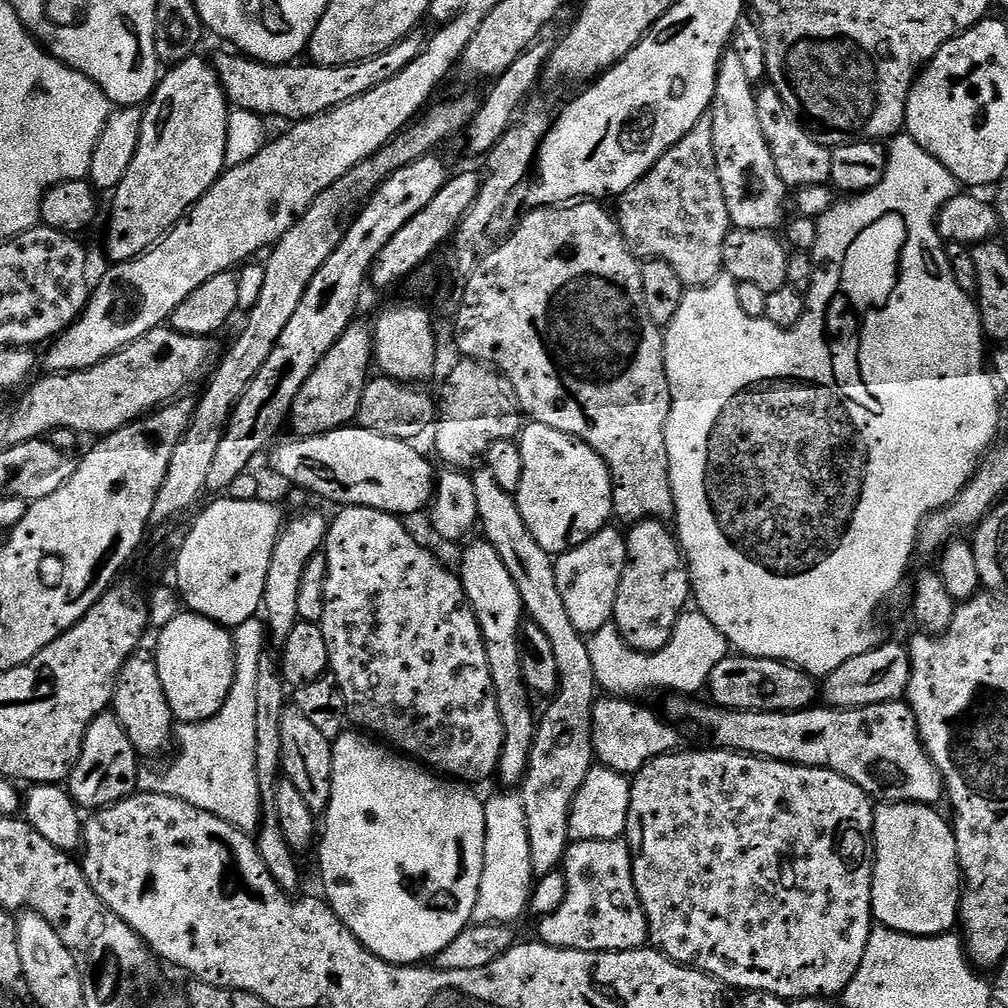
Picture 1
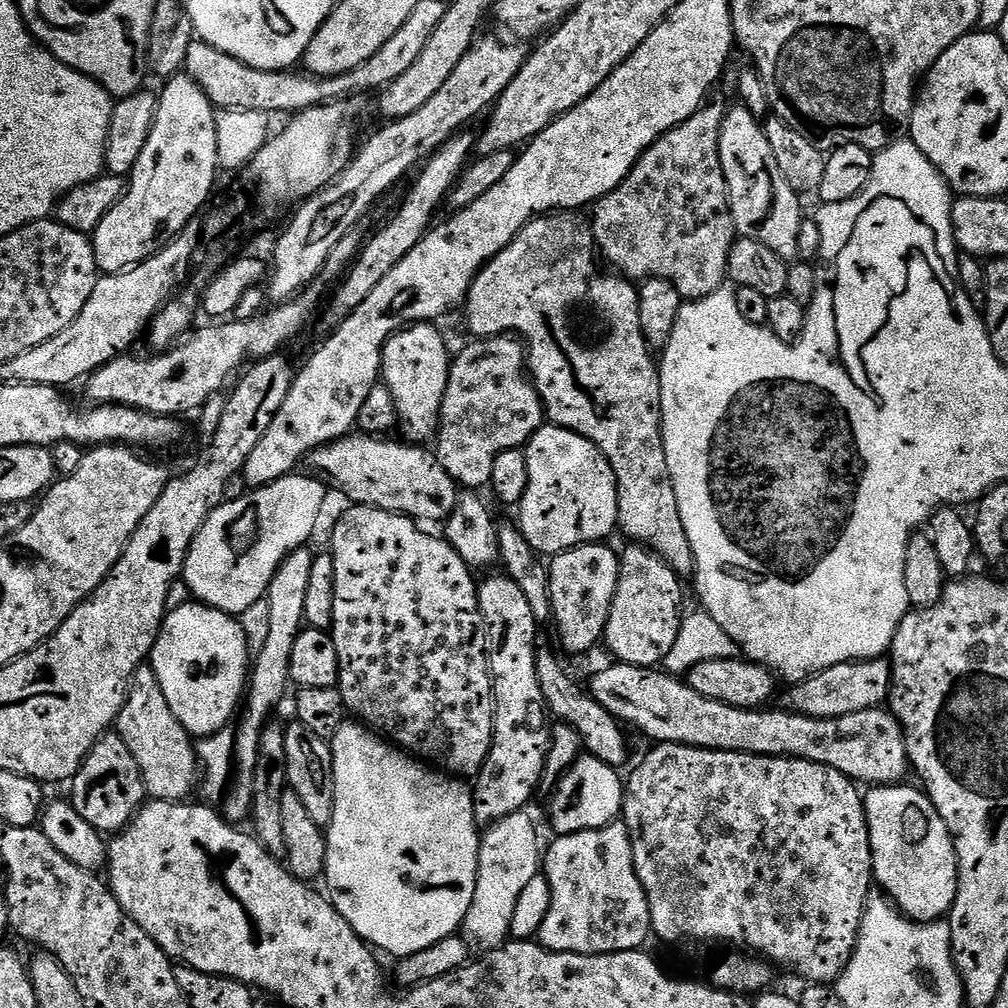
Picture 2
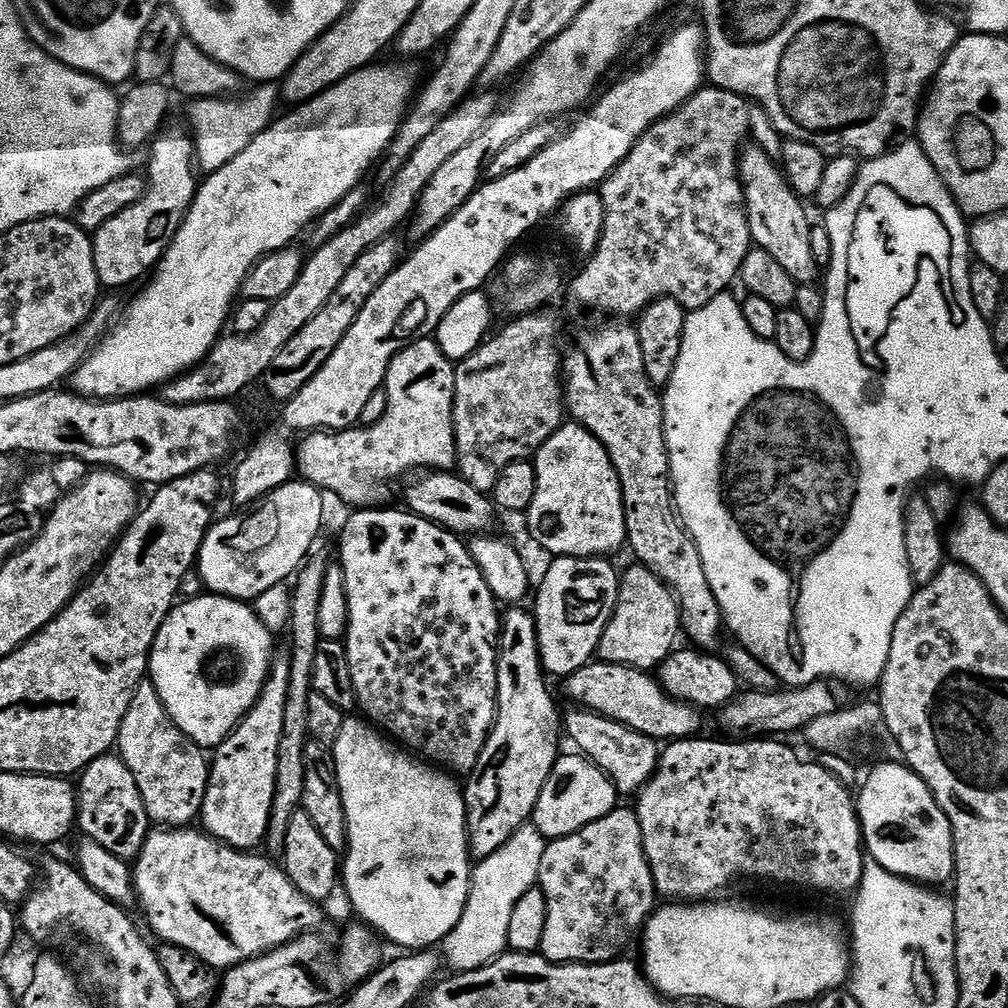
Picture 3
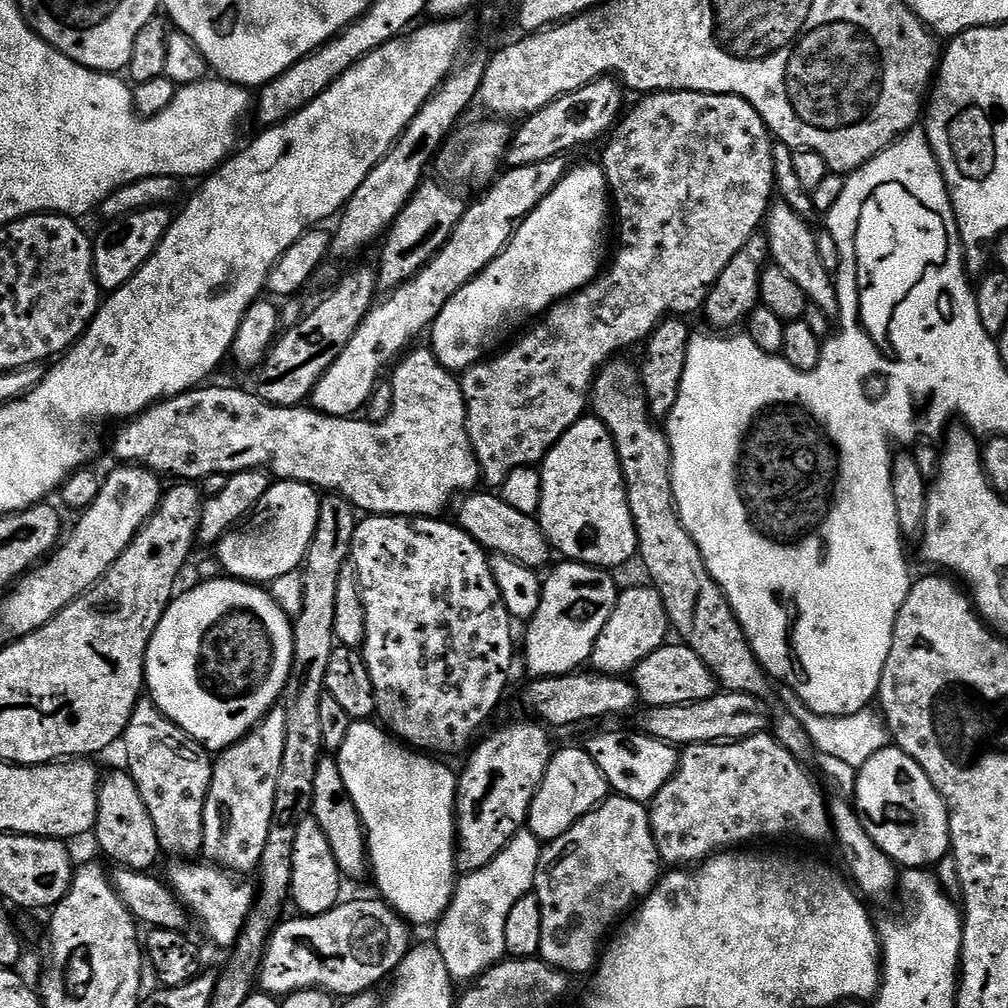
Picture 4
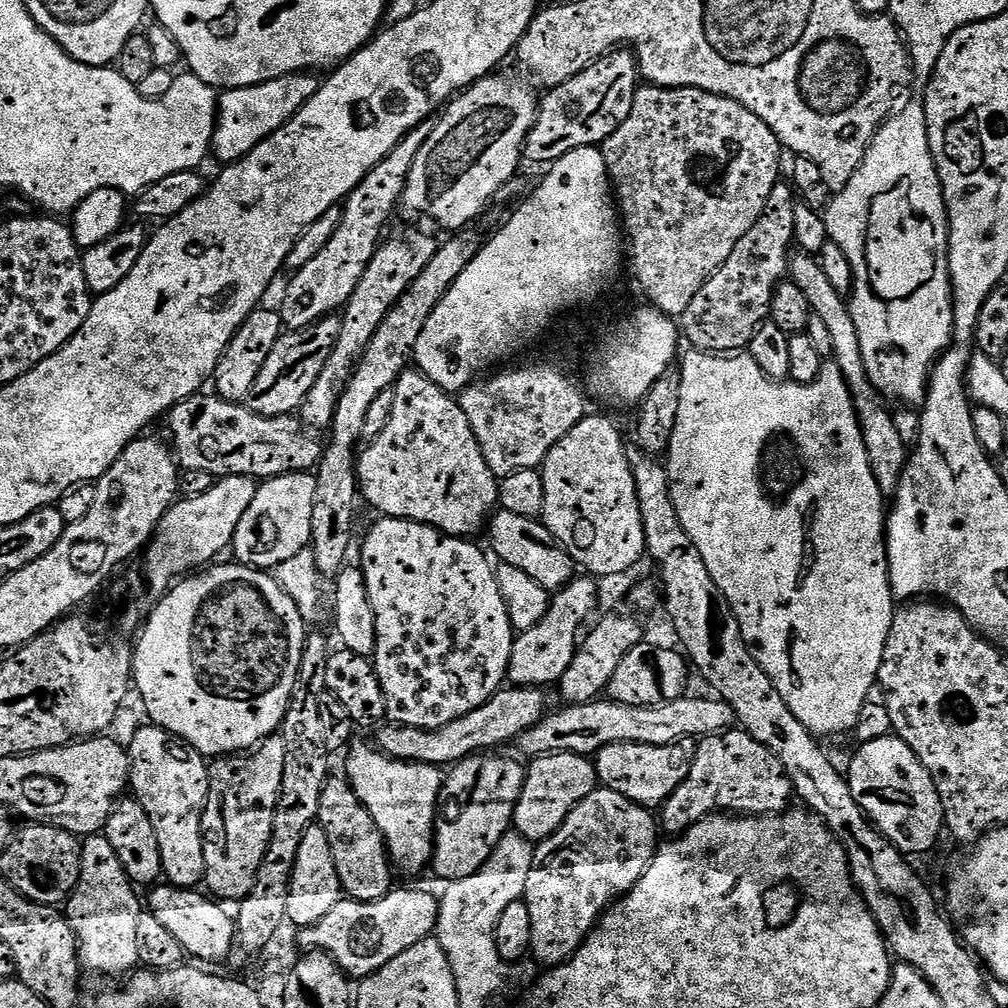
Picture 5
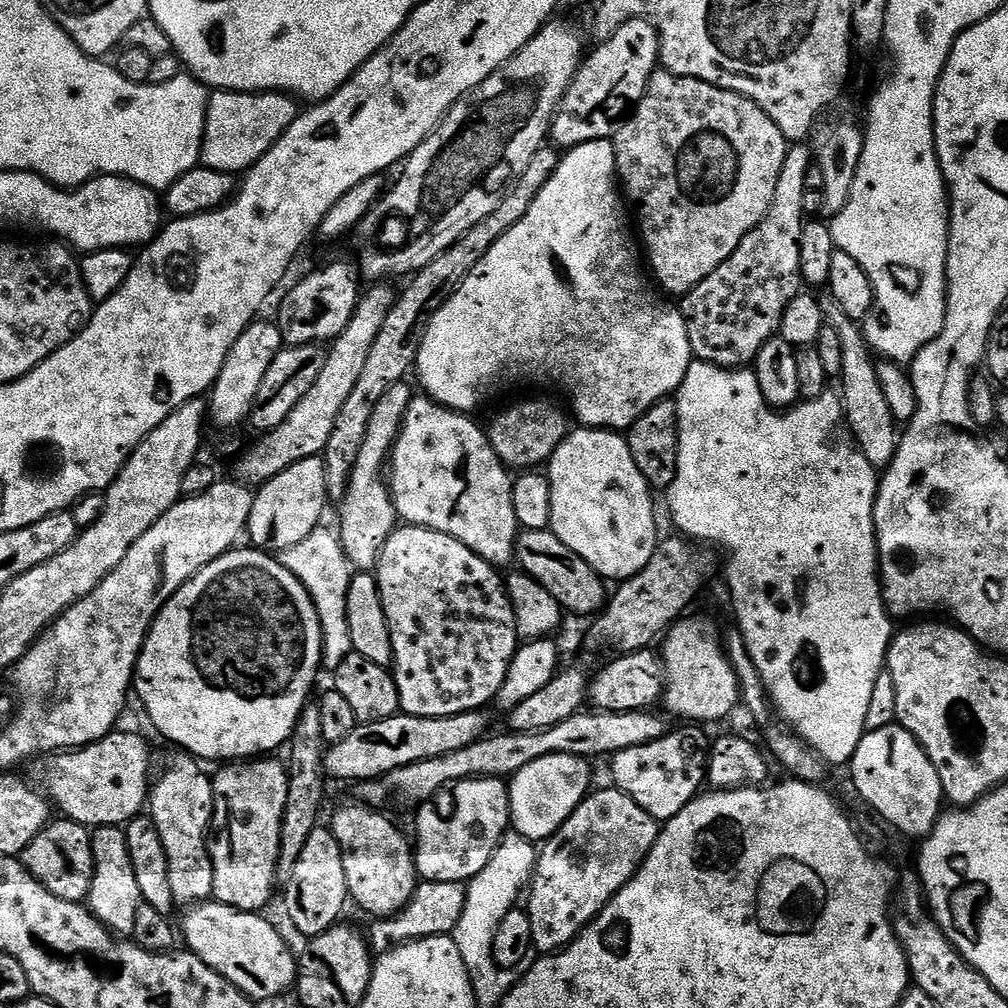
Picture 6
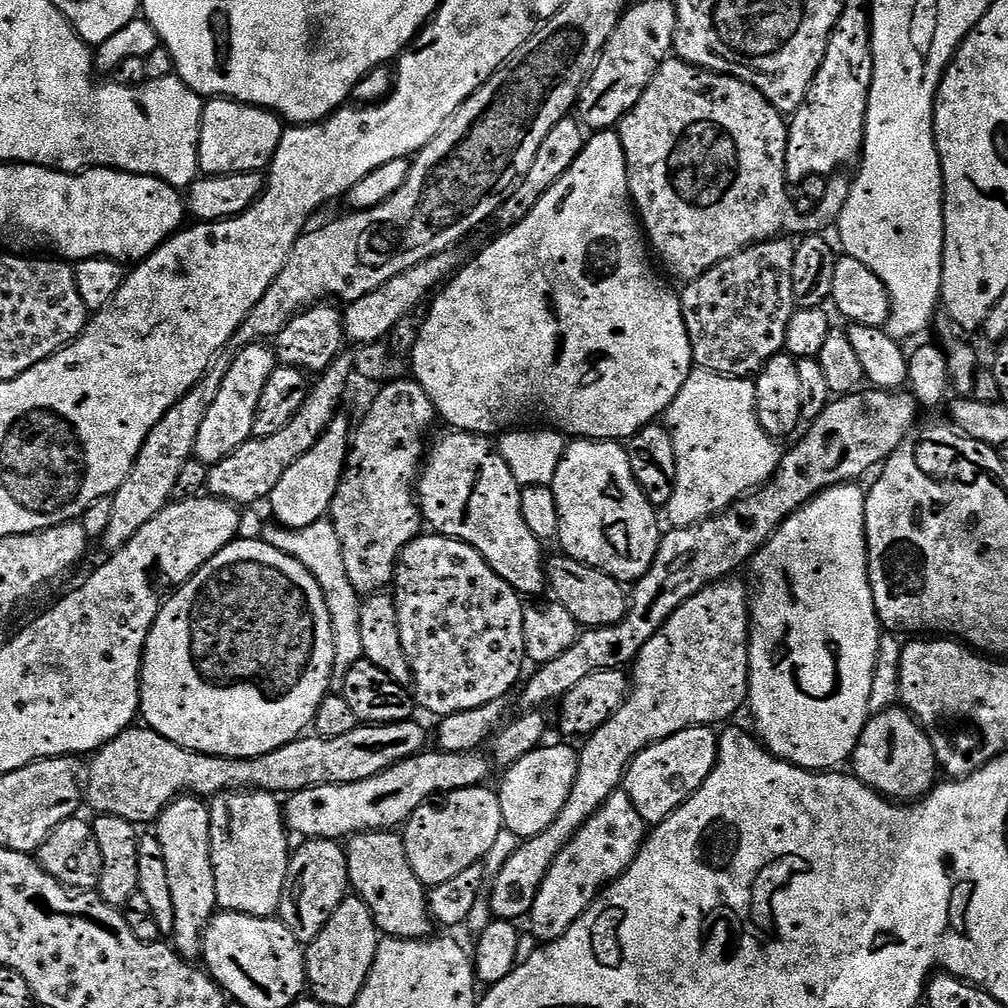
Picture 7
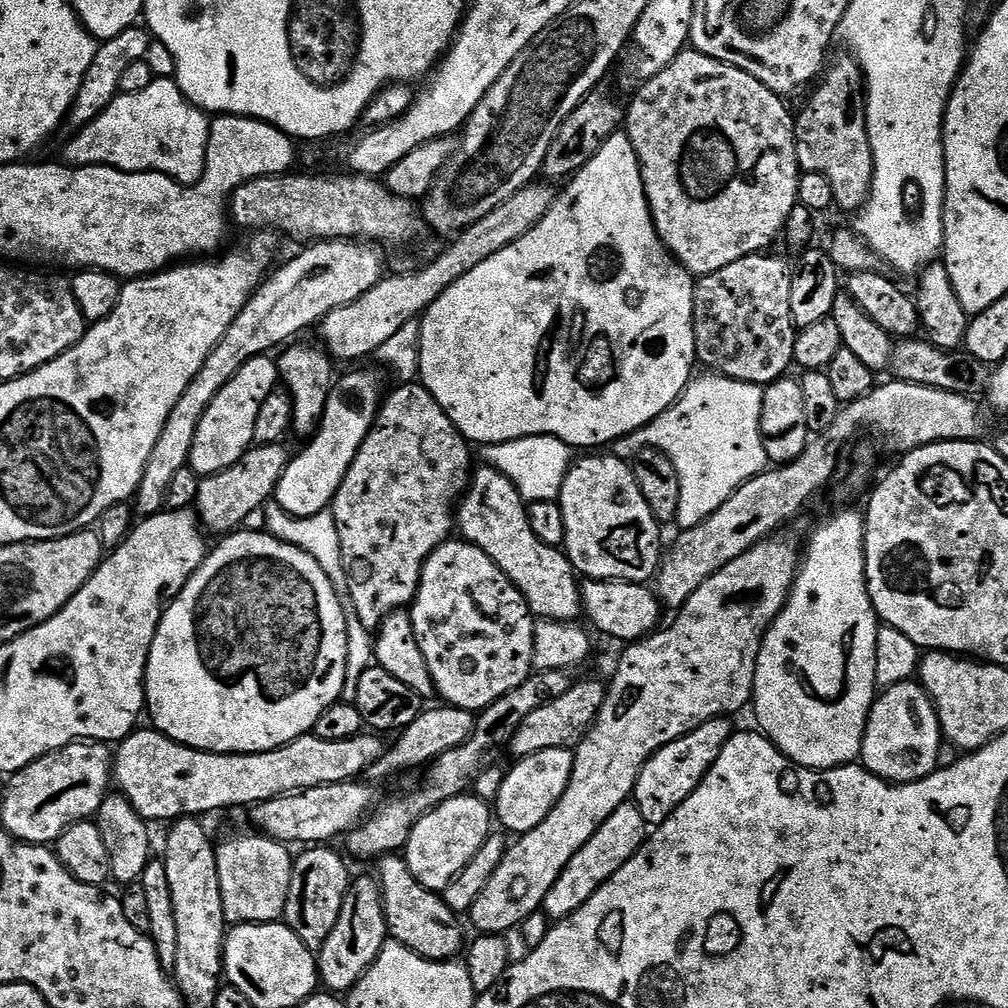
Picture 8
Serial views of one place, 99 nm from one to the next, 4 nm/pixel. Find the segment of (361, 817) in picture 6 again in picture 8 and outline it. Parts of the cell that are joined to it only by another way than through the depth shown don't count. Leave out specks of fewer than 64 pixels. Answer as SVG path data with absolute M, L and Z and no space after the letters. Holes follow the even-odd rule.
M403 855L381 856L376 866L374 872L380 881L389 937L427 960L457 959L466 948L464 928L460 925L461 917L450 910L450 906L446 906L443 895L421 886L418 878L410 874Z

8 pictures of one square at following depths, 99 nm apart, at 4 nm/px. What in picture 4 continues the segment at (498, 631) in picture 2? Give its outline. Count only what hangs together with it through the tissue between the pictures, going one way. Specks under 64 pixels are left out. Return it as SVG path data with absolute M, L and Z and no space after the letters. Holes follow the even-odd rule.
M539 722L528 723L532 724L508 724L484 741L481 739L475 745L476 753L469 758L464 773L459 773L456 786L456 867L461 873L476 872L489 864L527 825L532 799L546 774L548 763L552 761L554 751L552 740L548 737L549 729Z

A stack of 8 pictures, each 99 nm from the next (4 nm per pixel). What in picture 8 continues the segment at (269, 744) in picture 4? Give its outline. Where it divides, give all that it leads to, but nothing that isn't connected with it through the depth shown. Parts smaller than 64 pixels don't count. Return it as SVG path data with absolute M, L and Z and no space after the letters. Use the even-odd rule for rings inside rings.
M259 831L232 836L216 850L218 886L222 890L222 910L229 925L275 924L286 910L294 859L289 845L272 840Z

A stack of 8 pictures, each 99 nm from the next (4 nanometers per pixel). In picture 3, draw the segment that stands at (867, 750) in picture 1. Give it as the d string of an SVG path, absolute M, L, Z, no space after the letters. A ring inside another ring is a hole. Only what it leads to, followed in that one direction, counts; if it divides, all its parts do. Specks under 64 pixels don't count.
M597 659L577 672L571 672L563 684L565 690L583 707L591 708L599 716L610 718L630 730L638 730L638 734L646 734L657 742L695 737L699 733L696 731L704 724L700 717L703 716L701 709L671 696L651 671L642 668L608 664L605 660Z

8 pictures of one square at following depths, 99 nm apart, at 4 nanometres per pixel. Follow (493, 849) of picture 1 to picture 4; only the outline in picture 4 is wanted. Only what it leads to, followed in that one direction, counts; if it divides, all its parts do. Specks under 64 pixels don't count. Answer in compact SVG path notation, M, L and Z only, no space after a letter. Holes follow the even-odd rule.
M521 830L515 838L505 846L486 866L482 866L476 872L461 875L456 882L456 891L452 893L452 900L444 915L435 925L436 937L434 943L442 954L442 962L446 962L446 970L452 975L453 981L471 982L488 968L499 964L506 956L506 918L518 898L529 895L536 883L536 871L538 870L538 858L542 841L530 831Z

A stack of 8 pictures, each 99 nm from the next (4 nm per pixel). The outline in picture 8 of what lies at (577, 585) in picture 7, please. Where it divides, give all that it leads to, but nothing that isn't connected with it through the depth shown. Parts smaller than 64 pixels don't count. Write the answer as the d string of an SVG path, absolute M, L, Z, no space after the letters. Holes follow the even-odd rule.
M585 579L580 590L580 602L583 615L586 620L588 616L587 623L593 629L596 627L598 631L623 642L643 640L645 636L657 631L661 623L662 601L644 582Z

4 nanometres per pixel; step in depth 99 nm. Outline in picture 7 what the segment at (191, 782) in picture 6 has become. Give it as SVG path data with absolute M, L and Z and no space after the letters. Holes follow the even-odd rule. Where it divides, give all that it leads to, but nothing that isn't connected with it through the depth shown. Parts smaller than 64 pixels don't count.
M185 794L167 804L154 822L154 834L158 842L162 842L170 894L174 898L174 930L170 933L170 940L180 959L189 962L199 961L203 957L204 931L218 912L210 854L211 817L212 809L201 797Z

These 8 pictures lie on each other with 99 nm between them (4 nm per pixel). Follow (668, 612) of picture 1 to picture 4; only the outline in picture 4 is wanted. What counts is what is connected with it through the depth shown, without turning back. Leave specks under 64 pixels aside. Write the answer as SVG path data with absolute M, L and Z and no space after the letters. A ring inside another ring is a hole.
M651 586L645 588L628 588L616 597L616 605L602 626L602 634L598 634L598 642L594 642L594 650L590 661L591 671L601 676L627 677L654 650L664 645L670 636L668 615L660 597L660 591Z

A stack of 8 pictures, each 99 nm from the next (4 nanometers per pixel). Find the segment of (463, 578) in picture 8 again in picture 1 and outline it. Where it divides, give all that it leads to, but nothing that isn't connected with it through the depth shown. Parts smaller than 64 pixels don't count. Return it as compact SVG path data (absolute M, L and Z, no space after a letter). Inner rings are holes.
M344 506L337 512L340 513L336 517L334 515L331 517L328 525L328 539L325 540L323 546L324 556L328 559L328 573L326 574L324 609L319 625L322 634L326 634L330 672L336 685L342 690L342 698L346 698L349 721L357 729L387 742L393 749L415 758L421 765L431 766L437 773L457 782L467 782L469 785L476 786L479 780L488 780L491 776L493 779L500 767L504 727L500 717L500 707L496 701L496 687L490 674L490 662L486 658L482 630L478 626L474 610L468 605L459 575L453 569L451 572L430 549L423 548L408 533L408 528L404 525L407 523L401 517L373 508Z

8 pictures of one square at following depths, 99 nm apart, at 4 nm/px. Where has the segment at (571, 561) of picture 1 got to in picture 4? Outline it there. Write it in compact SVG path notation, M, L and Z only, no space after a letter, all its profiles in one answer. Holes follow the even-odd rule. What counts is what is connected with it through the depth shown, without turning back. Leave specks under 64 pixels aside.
M560 562L549 574L548 580L542 584L542 598L536 613L527 621L528 633L524 636L524 660L532 671L533 677L567 676L570 672L583 669L591 661L594 642L598 642L598 634L602 634L602 626L610 618L616 605L618 587L611 571L596 568L593 564L577 564L575 562Z

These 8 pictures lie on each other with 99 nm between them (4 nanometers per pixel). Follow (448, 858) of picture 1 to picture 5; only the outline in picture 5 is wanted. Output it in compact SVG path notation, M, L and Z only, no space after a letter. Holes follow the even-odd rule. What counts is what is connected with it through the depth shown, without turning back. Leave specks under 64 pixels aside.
M359 740L352 742L346 754L346 779L366 810L370 810L378 830L384 836L385 844L388 845L393 865L404 872L427 869L432 863L438 805L442 800L445 777L435 765L396 760L369 744Z

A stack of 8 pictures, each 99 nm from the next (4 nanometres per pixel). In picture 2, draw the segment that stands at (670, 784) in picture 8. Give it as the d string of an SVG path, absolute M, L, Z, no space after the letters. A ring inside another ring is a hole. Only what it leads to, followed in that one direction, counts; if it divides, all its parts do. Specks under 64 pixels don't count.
M544 646L537 647L536 665L538 666L538 683L542 685L542 694L548 703L549 713L557 721L571 724L578 730L580 743L586 749L587 755L598 757L614 769L623 769L623 764L628 760L628 740L624 737L625 729L621 721L605 710L585 689L583 692L572 681L572 676L564 669L563 662L550 649Z

